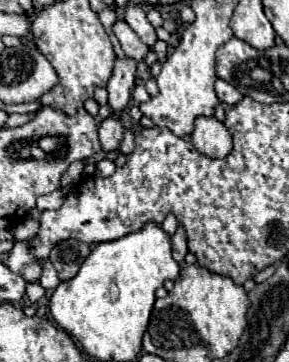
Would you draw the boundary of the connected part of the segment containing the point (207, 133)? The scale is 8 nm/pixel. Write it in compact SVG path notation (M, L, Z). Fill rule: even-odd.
M199 116L195 120L195 130L191 134L191 142L201 154L205 154L209 158L225 158L233 148L229 130L225 128L223 122L219 122L213 116L211 118Z

